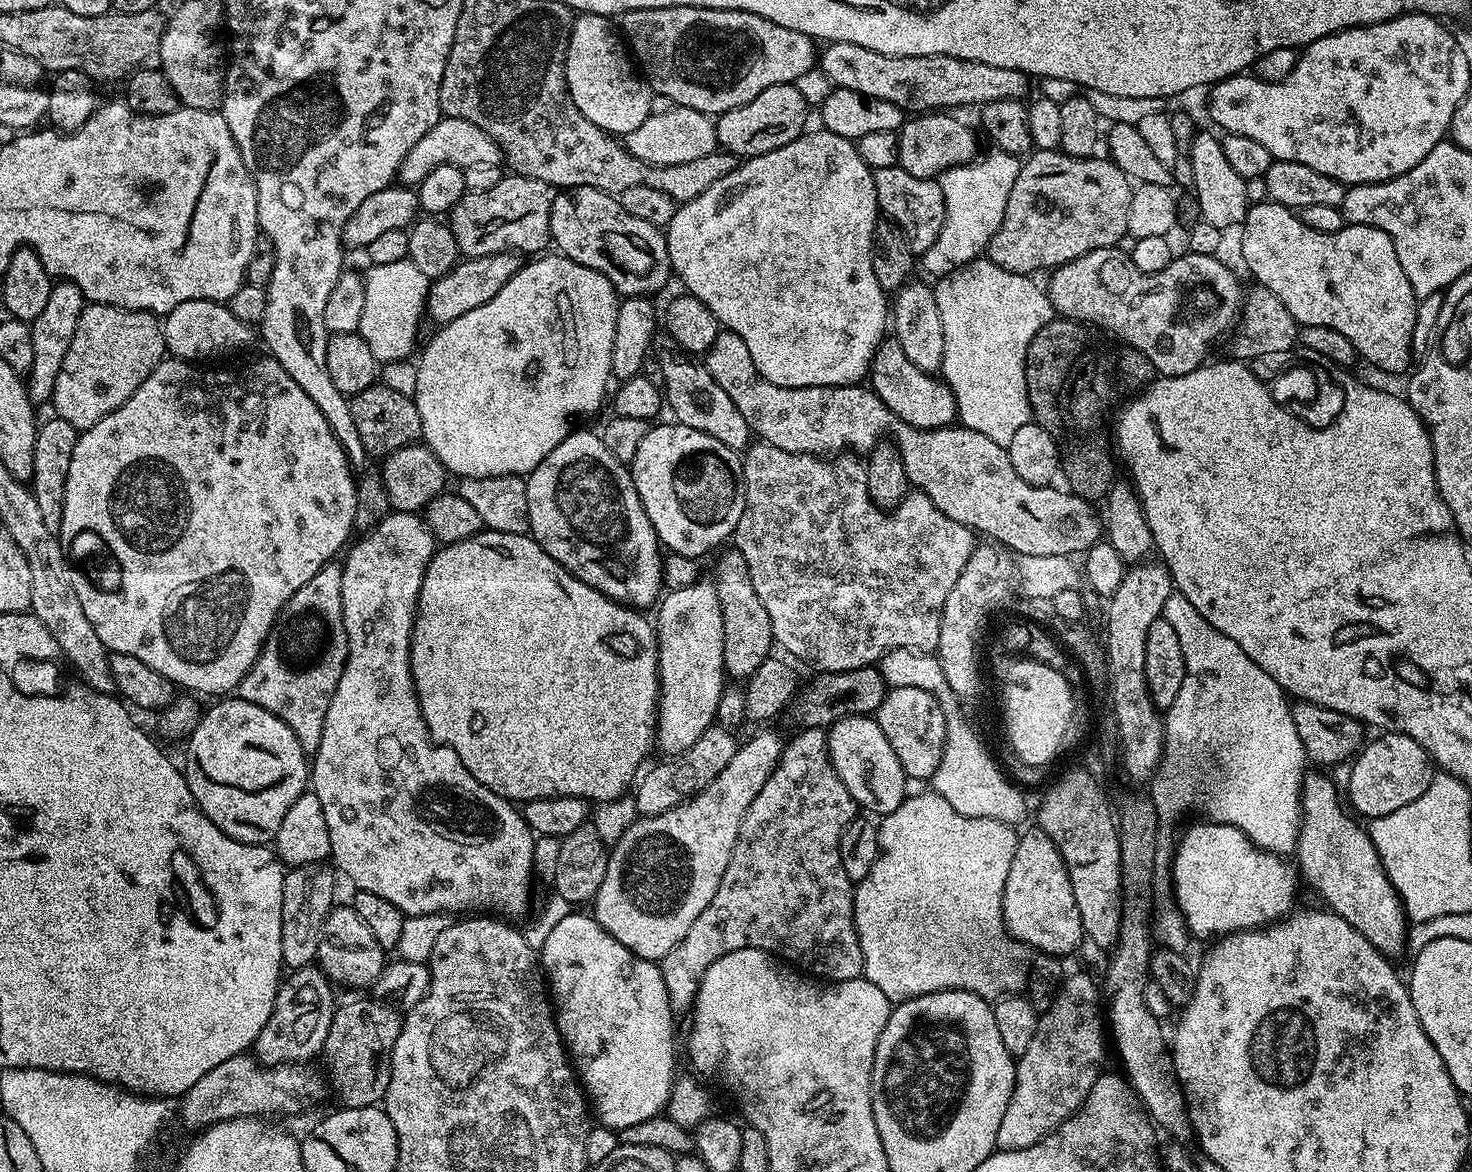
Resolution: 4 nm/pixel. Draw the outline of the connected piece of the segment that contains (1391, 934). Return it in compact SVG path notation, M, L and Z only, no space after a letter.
M1305 779L1300 789L1300 810L1300 841L1294 853L1295 859L1300 859L1299 875L1308 879L1331 911L1346 918L1380 953L1396 958L1405 951L1410 924L1367 831L1344 813L1335 786L1324 780Z

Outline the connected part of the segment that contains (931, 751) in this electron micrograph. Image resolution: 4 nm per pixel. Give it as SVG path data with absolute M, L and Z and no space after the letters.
M918 686L888 688L874 718L882 726L882 734L886 734L898 762L902 762L905 777L909 781L931 781L946 742L946 718L936 699L926 690L918 690Z

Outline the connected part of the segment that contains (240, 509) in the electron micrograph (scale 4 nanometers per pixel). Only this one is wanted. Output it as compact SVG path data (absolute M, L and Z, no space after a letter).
M175 358L161 360L159 366L146 378L146 382L142 382L142 386L138 386L138 390L134 390L134 394L130 394L130 398L126 398L126 402L122 402L122 406L118 406L118 410L106 414L106 418L94 422L94 426L83 429L77 435L74 458L70 458L70 474L66 474L66 498L62 506L60 545L64 548L68 564L72 567L74 590L78 594L78 602L82 602L82 610L86 610L86 618L90 618L90 626L94 626L98 638L102 638L109 653L130 654L134 658L146 662L146 666L150 666L150 670L158 670L158 674L162 674L164 679L175 684L177 689L187 690L192 694L205 692L206 695L212 696L211 698L220 698L225 694L235 693L242 678L246 678L250 666L256 661L260 647L264 645L264 639L267 638L272 625L276 623L282 606L286 606L288 599L298 590L302 590L302 586L306 586L306 582L310 582L310 578L314 578L314 574L318 574L318 570L322 570L324 564L331 564L337 559L336 551L340 547L343 549L349 543L348 535L353 535L354 532L357 477L354 475L353 465L348 462L348 455L342 450L338 438L334 438L334 430L330 430L330 422L326 422L322 410L318 410L318 406L314 406L314 398L310 398L310 394L306 394L306 390L302 390L302 386L298 386L298 382L294 382L294 378L290 378L290 374L286 374L286 370L282 370L278 361L271 358L263 359L256 360L253 364L238 369L237 372L211 372L208 366L197 366L187 360Z

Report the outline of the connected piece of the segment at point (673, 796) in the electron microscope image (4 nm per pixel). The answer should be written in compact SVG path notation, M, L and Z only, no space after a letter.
M713 724L703 732L694 745L685 751L666 758L664 762L647 770L639 777L634 788L637 813L640 816L653 816L676 808L690 796L694 796L705 788L726 768L738 747L738 740L729 729Z

